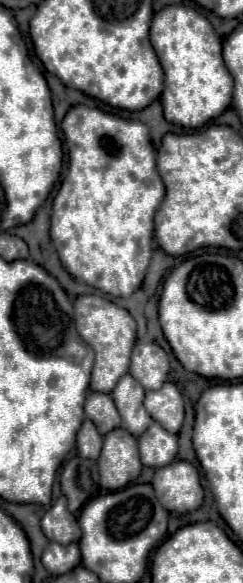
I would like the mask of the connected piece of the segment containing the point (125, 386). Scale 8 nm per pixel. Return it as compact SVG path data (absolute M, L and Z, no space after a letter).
M126 373L116 383L116 387L110 395L114 397L114 403L122 417L122 429L134 433L134 437L142 435L152 423L152 417L144 409L146 391L142 389L142 385L138 385L138 381L134 381L134 377L130 377L130 373Z

